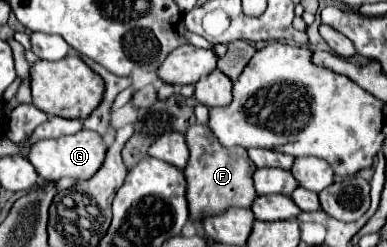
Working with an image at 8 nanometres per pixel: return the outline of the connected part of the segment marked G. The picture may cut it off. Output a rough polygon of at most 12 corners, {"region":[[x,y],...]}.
{"region":[[90,129],[40,139],[28,161],[38,177],[90,179],[106,145]]}

